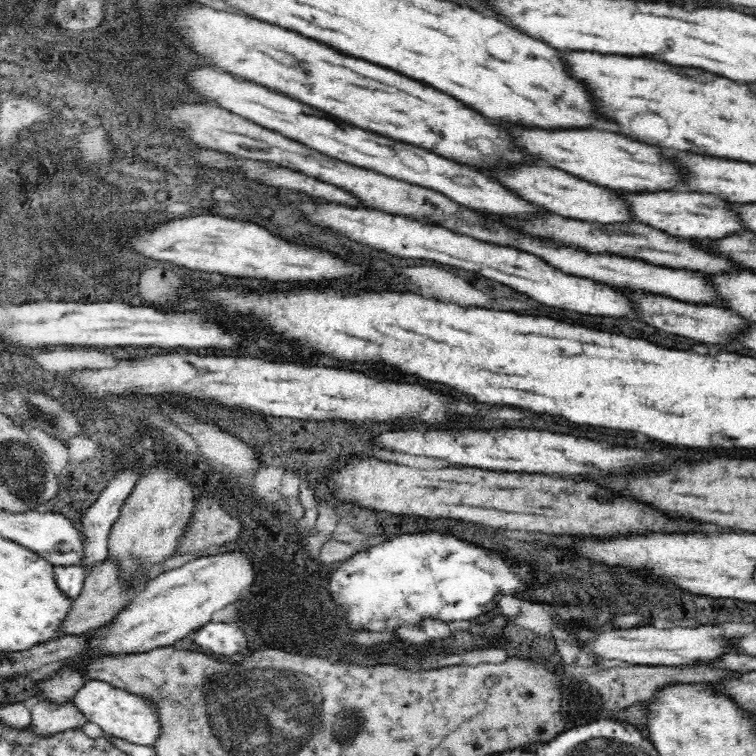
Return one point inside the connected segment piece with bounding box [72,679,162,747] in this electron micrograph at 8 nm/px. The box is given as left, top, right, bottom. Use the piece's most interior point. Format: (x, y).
(118, 712)

